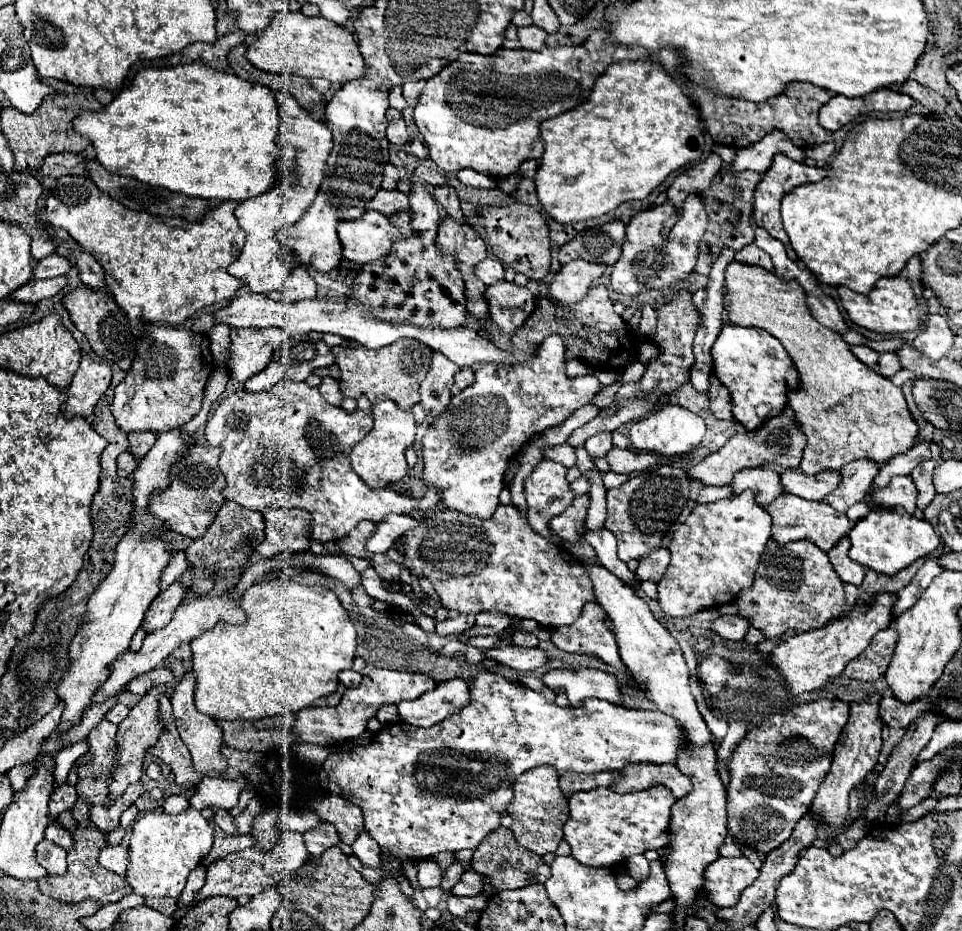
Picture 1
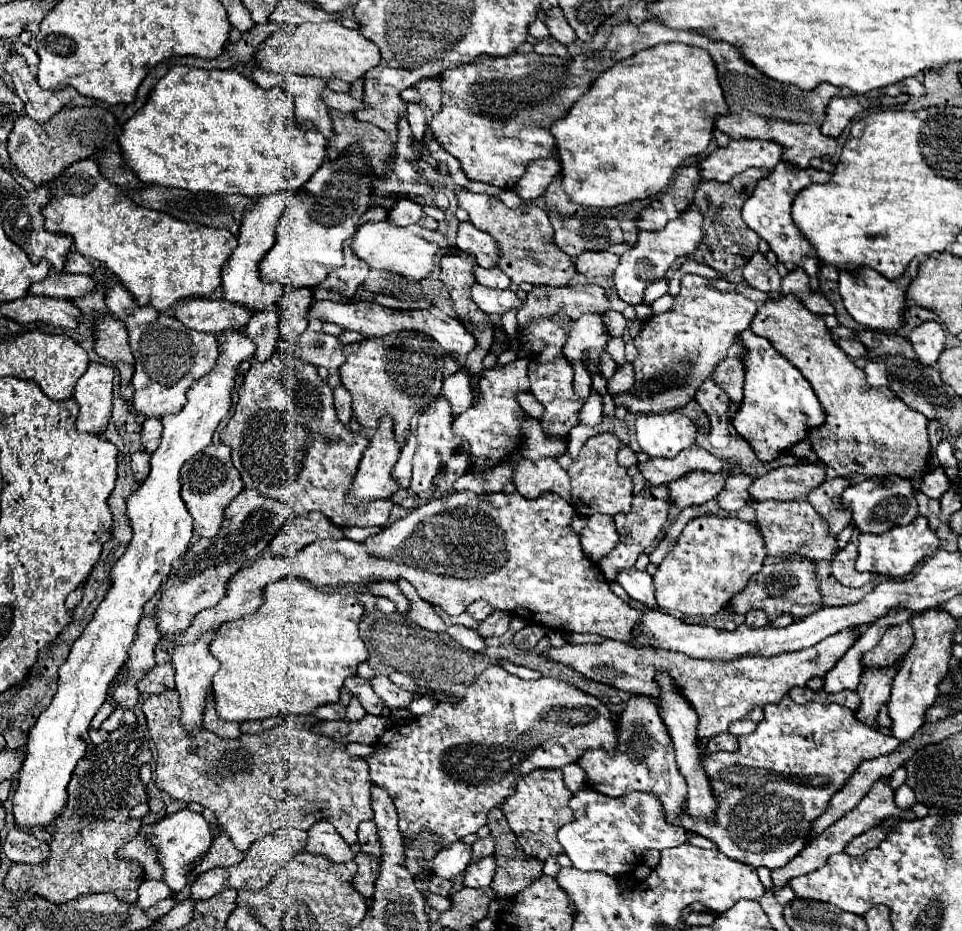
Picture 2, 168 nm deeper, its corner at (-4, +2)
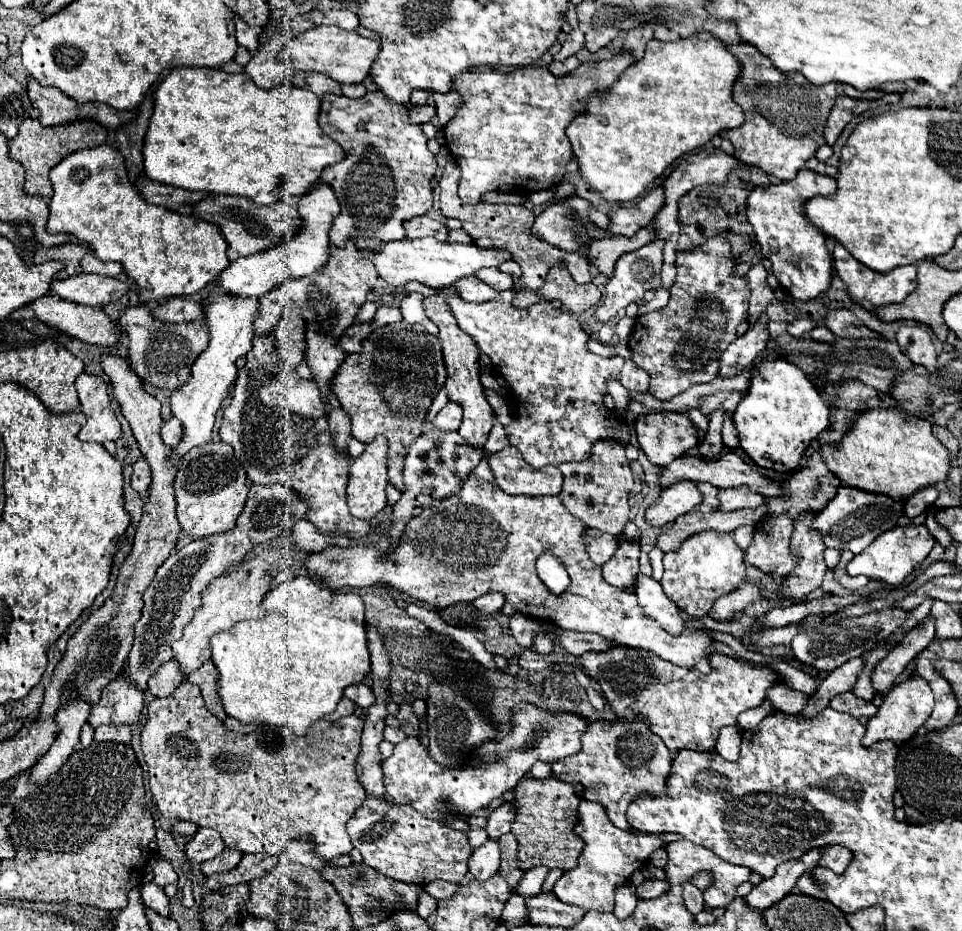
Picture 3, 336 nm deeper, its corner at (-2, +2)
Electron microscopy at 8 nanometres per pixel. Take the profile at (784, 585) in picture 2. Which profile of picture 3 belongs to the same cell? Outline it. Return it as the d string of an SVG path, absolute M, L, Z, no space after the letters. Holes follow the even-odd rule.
M745 583L743 587L739 587L737 591L719 597L713 607L709 609L709 617L715 621L731 621L735 617L735 613L743 611L747 605L755 603L761 597L761 591L757 585L753 583Z

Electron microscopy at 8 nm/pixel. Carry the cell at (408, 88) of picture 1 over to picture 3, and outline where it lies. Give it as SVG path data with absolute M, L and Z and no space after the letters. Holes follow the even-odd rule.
M457 91L433 93L433 103L437 107L437 117L439 117L439 123L443 129L451 121L451 117L457 113L459 105L463 105L463 97L459 97Z

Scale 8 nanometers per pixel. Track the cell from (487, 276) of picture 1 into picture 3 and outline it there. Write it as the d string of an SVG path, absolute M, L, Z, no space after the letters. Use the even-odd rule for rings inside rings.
M497 267L479 269L475 275L477 275L485 285L489 285L489 287L493 287L493 289L497 289L497 291L507 291L507 289L513 287L513 279L511 279L509 275L505 275L505 273L501 273Z

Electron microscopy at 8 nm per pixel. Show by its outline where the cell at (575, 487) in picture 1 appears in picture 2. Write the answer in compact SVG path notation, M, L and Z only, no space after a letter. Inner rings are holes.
M599 433L587 439L577 461L569 465L567 473L571 477L571 495L573 495L571 505L579 515L583 517L591 517L595 513L615 515L631 509L633 481L625 473L625 469L617 465L615 459L617 451L619 451L619 439L613 433Z

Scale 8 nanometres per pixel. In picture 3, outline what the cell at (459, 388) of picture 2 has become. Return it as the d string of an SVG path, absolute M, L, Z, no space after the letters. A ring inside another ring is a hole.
M449 401L439 413L437 417L431 421L437 429L443 429L443 431L457 431L459 425L461 425L461 415L463 415L463 409L459 405L455 405L453 401Z

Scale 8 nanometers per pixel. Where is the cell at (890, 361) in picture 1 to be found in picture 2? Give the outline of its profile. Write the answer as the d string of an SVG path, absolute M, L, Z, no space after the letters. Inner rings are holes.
M867 361L865 367L863 367L863 371L867 373L869 385L881 387L881 385L887 385L889 383L889 373L887 373L883 361Z

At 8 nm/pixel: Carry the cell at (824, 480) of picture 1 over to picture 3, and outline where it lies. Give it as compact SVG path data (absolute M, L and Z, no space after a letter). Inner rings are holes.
M735 487L735 489L721 489L719 491L719 511L737 511L745 507L759 507L765 505L765 497L751 493L747 487Z

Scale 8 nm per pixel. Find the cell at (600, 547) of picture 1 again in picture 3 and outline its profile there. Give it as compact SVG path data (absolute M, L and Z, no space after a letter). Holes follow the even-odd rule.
M637 575L635 595L643 611L653 617L667 633L681 633L685 629L685 619L679 607L665 595L659 581L647 575Z

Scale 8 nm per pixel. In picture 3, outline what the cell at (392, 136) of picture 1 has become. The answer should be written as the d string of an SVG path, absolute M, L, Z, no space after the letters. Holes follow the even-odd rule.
M421 105L421 107L413 107L409 111L409 121L417 123L417 125L429 123L433 117L435 117L435 107L433 105Z

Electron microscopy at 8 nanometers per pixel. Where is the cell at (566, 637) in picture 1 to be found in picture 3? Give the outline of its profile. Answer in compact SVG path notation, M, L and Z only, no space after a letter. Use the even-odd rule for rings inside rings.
M593 721L581 739L581 751L551 765L551 775L571 783L581 799L603 805L609 821L619 829L631 829L625 811L643 791L661 793L671 769L671 753L665 743L651 733L647 723L633 721Z

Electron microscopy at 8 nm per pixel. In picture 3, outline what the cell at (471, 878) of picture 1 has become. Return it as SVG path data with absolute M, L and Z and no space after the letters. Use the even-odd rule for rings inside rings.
M489 839L469 857L469 873L475 879L485 881L497 871L499 871L499 845L495 839Z

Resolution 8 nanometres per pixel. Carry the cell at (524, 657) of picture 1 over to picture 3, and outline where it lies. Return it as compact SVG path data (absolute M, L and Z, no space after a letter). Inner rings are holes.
M613 647L609 651L601 653L583 653L581 665L589 671L593 679L603 687L603 693L617 715L619 721L631 723L635 719L643 719L649 723L651 731L663 739L669 751L677 753L679 749L691 749L691 751L713 751L715 741L719 735L719 729L725 725L735 725L739 713L757 707L763 703L765 693L769 687L777 683L777 673L769 667L749 667L745 663L739 663L723 653L715 653L711 657L711 673L703 675L697 669L683 669L677 667L669 661L663 661L661 657L655 657L653 653L647 653L645 649L623 649L623 647Z

